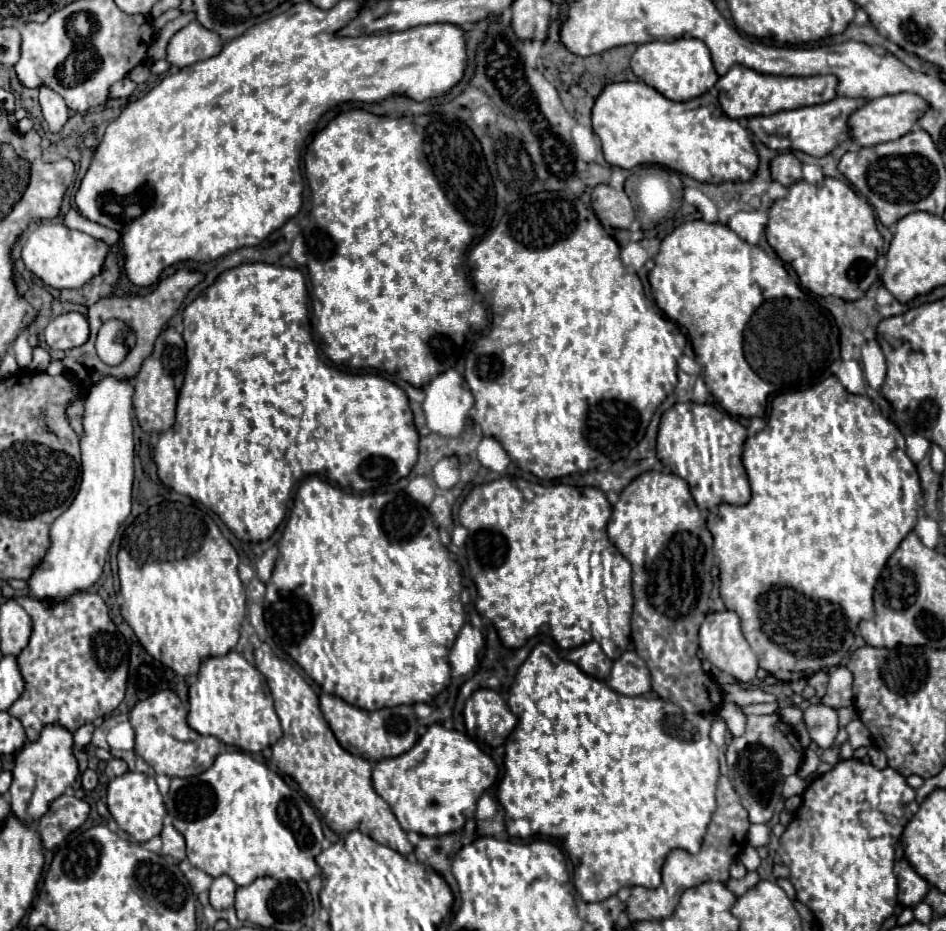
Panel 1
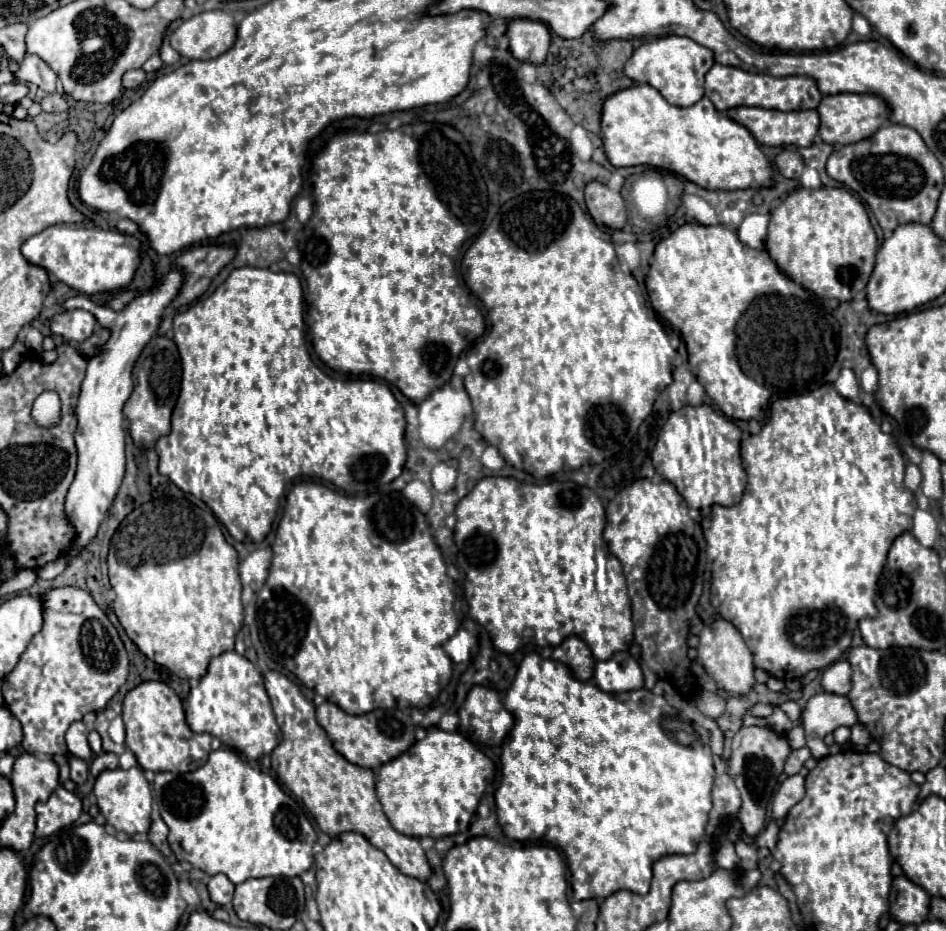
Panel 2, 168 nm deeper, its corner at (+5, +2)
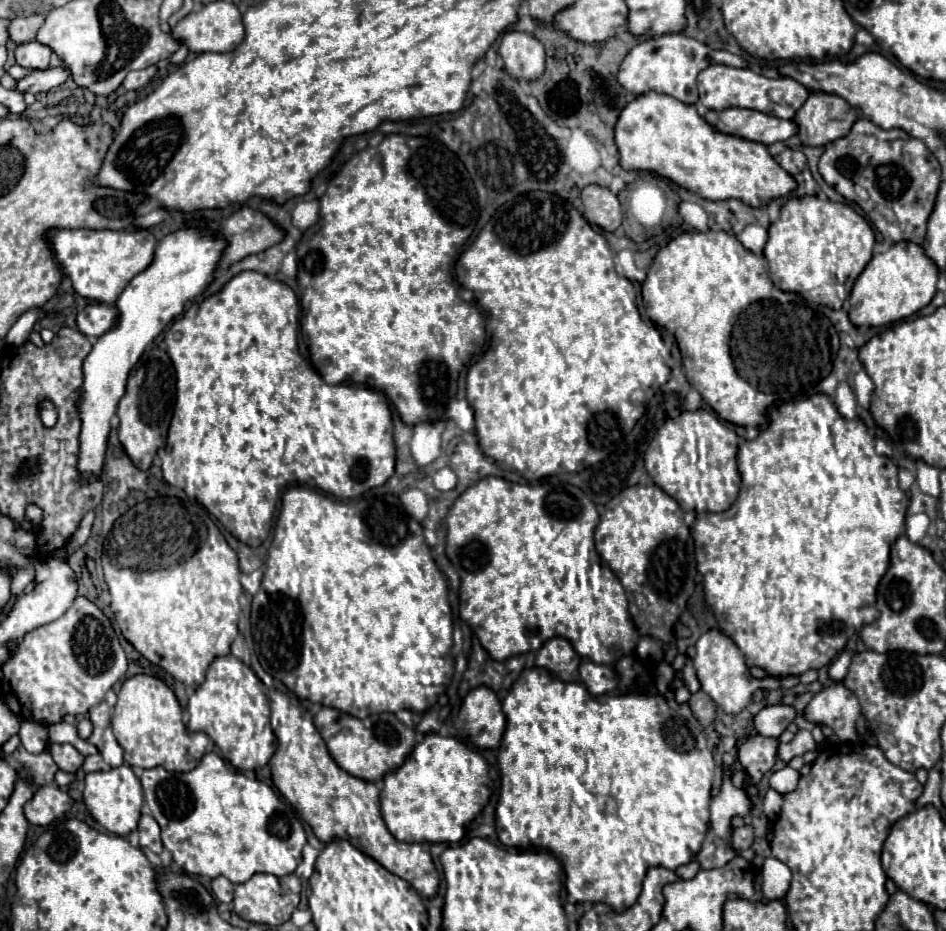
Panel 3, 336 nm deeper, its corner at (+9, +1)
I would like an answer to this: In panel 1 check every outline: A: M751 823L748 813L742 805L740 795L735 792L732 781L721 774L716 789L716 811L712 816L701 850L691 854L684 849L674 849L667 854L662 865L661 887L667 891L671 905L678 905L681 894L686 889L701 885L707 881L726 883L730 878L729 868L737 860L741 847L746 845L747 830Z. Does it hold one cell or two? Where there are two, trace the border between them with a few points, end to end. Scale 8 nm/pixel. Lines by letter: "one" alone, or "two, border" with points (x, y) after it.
A: one

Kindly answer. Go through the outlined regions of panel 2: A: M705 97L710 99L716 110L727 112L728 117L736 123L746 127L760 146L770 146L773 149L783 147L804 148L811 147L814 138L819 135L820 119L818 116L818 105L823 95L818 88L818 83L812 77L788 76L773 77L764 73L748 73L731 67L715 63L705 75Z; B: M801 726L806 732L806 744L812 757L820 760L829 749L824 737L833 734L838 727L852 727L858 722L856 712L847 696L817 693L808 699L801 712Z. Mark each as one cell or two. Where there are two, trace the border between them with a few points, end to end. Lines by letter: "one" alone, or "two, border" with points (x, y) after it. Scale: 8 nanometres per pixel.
A: two, border (816, 109), (777, 110), (761, 106), (740, 105), (729, 108), (726, 111)
B: one

